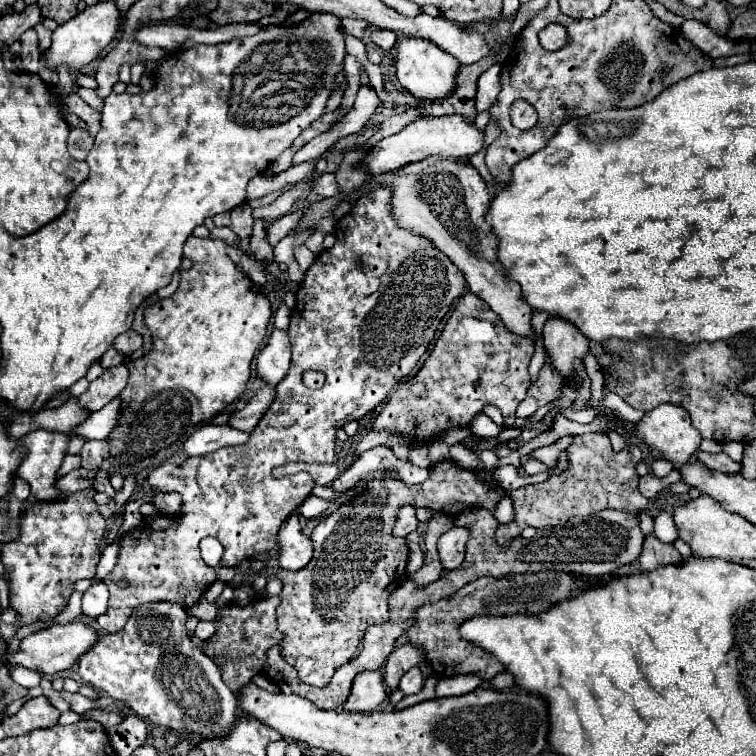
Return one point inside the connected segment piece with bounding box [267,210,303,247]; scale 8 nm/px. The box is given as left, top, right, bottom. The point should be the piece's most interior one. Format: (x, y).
(279, 228)

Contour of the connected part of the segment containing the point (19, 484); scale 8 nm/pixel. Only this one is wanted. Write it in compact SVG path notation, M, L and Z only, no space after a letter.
M15 479L15 483L13 483L13 493L11 493L11 501L19 501L19 503L23 503L25 499L29 497L29 485L23 481L23 479Z

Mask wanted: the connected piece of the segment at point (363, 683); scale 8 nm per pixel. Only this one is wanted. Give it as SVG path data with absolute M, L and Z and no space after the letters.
M381 669L373 671L361 671L359 677L353 679L351 693L343 705L345 711L357 711L357 713L369 713L375 711L387 697L385 685L383 685L383 673Z

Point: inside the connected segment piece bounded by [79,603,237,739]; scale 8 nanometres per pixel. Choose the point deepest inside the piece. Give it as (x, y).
(151, 664)

